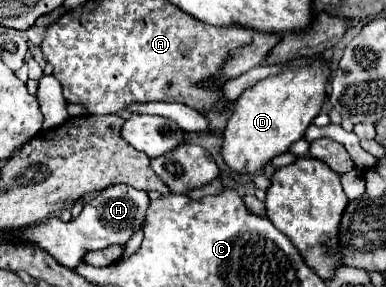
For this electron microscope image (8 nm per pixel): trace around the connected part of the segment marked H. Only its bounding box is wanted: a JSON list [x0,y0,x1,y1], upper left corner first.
[16,184,148,268]

